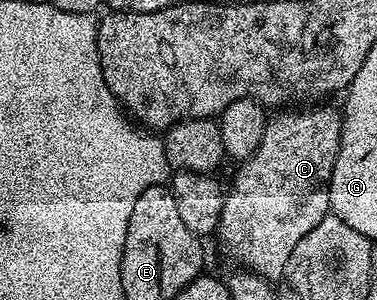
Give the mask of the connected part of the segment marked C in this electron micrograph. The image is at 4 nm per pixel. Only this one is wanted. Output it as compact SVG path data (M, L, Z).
M301 106L296 110L281 110L270 119L267 130L263 134L263 142L259 142L259 150L255 150L255 154L251 154L249 160L244 161L240 165L241 168L233 176L233 189L225 192L225 201L223 202L223 210L219 218L219 226L215 233L216 239L221 239L221 244L225 247L225 252L242 268L248 268L249 271L259 274L264 280L277 282L285 275L285 267L291 258L291 250L295 250L295 246L299 246L301 239L306 234L311 234L311 230L315 230L315 226L319 226L319 222L323 222L325 216L330 215L329 207L329 183L331 182L331 174L335 170L335 158L341 149L341 118L342 113L337 112L333 108L321 108L325 106Z

